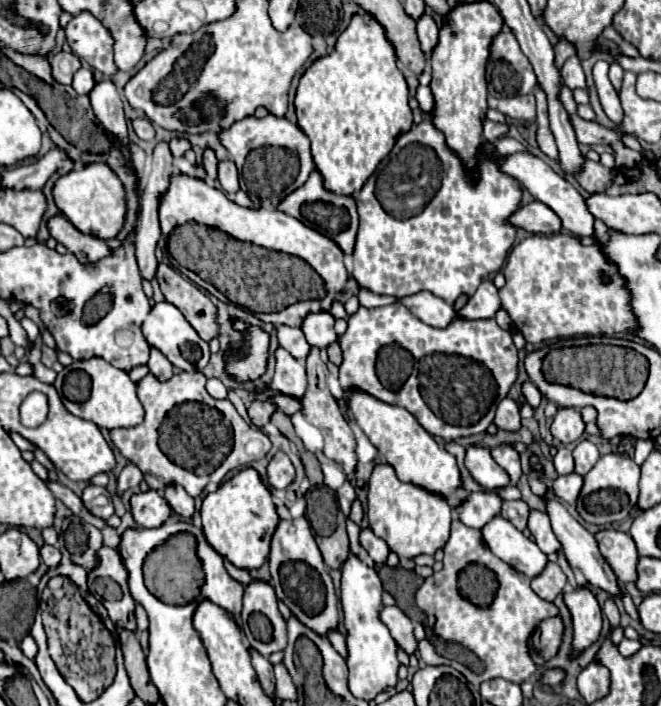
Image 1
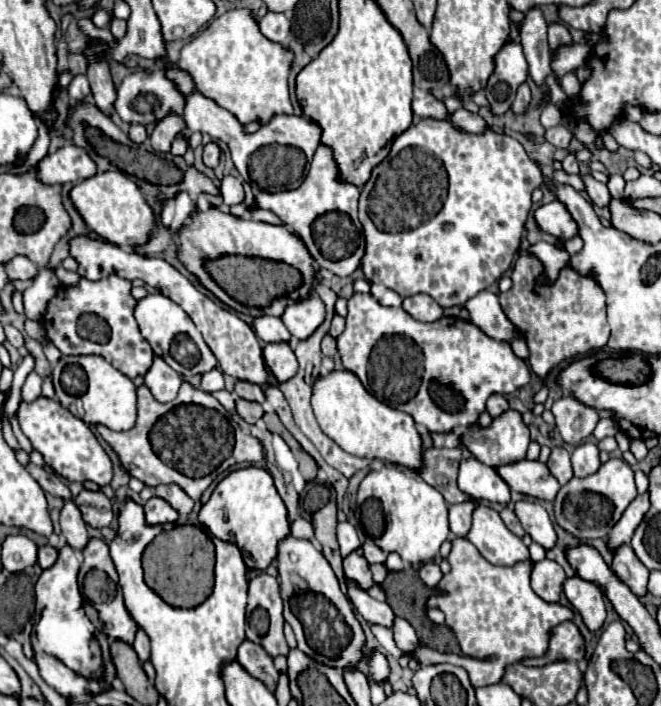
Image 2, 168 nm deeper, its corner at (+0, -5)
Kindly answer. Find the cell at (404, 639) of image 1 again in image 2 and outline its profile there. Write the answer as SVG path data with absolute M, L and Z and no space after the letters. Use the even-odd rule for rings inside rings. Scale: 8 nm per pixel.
M346 579L346 589L348 589L348 597L350 597L354 609L368 623L378 623L378 625L384 625L384 627L392 627L394 611L390 609L388 603L380 603L380 601L372 599L364 589L360 589L360 585L356 585L356 581Z

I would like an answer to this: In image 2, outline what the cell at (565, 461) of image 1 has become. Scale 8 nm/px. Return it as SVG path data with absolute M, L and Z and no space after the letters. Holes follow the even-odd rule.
M554 447L552 449L552 455L550 455L546 467L558 479L560 485L568 483L574 477L572 475L572 465L570 465L570 453L564 447Z

